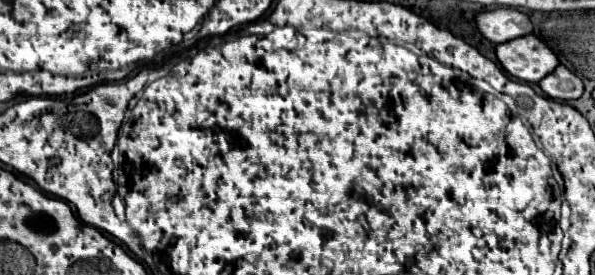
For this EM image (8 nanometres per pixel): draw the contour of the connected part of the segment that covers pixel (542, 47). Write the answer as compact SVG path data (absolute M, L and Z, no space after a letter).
M535 34L499 44L497 58L511 76L533 84L537 84L539 78L545 78L559 66L557 54Z

